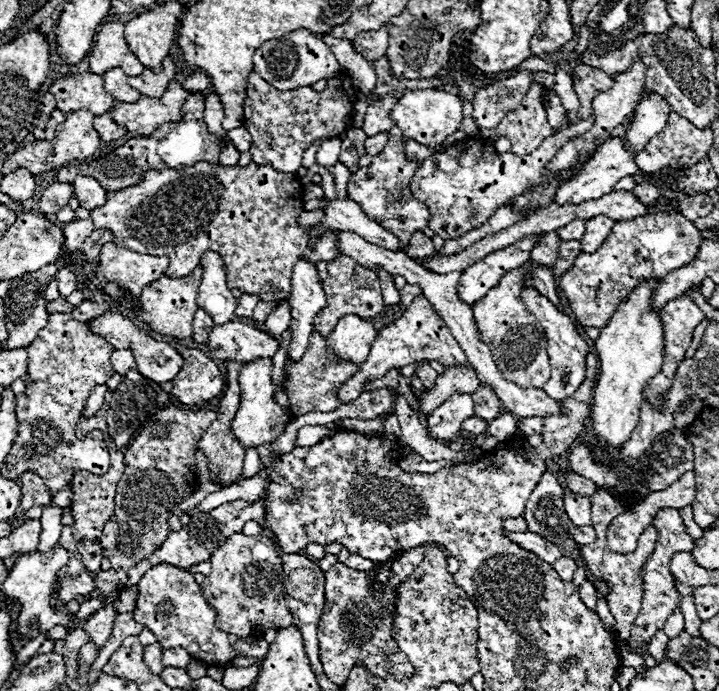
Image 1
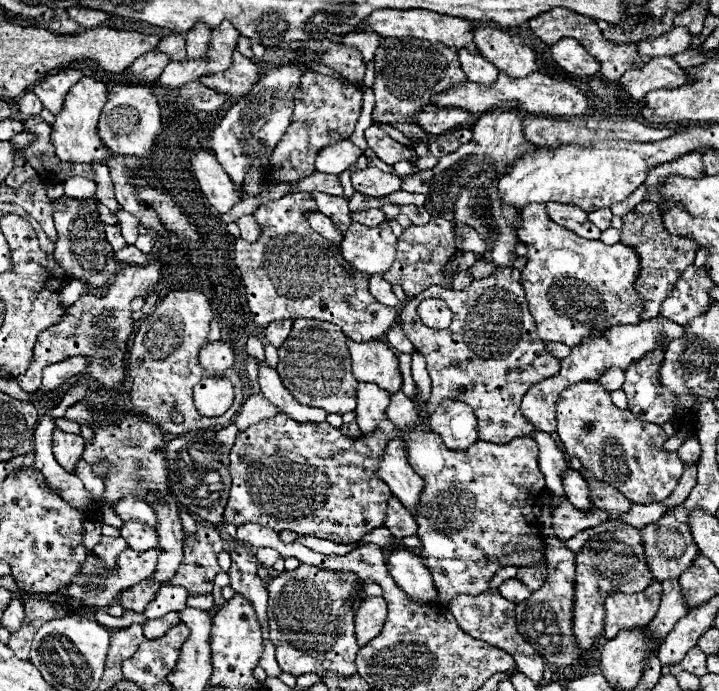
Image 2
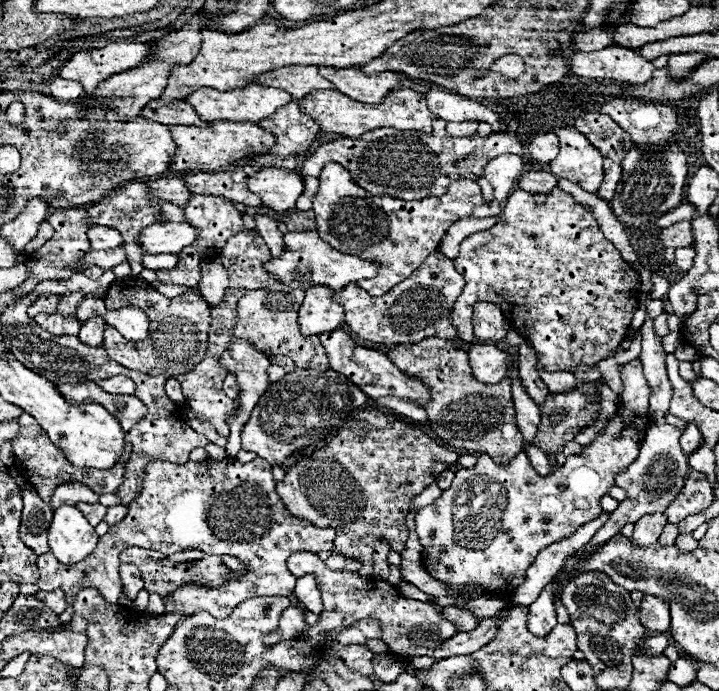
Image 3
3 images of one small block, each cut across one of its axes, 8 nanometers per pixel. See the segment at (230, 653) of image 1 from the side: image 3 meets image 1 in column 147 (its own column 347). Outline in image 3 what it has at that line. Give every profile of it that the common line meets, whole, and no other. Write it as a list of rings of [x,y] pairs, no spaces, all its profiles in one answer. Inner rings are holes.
[[[310,552],[294,554],[288,560],[288,568],[298,578],[304,574],[314,574],[316,584],[322,590],[322,600],[328,606],[320,614],[320,622],[316,626],[308,626],[308,630],[300,634],[302,640],[314,646],[320,646],[326,642],[324,638],[326,630],[344,630],[362,618],[376,618],[380,622],[384,642],[390,646],[390,650],[396,654],[404,654],[408,658],[432,656],[438,644],[442,644],[442,640],[450,640],[450,636],[458,632],[456,624],[446,620],[442,616],[442,608],[434,604],[432,600],[420,602],[412,598],[402,598],[398,590],[390,586],[386,580],[370,580],[370,578],[362,578],[356,572],[346,572],[346,570],[344,572],[330,570],[324,566],[318,554],[310,554]]]

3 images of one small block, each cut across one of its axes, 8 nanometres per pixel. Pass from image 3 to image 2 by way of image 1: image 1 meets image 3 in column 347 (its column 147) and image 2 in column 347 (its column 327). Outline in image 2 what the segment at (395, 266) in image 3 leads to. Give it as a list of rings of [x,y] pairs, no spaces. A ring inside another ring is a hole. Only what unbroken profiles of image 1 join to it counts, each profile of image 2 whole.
[[[352,222],[340,248],[344,260],[358,272],[382,276],[396,258],[396,242],[398,238],[392,234],[388,222],[382,222],[376,228]]]

